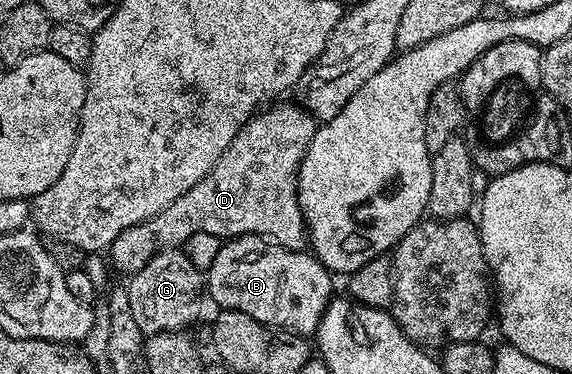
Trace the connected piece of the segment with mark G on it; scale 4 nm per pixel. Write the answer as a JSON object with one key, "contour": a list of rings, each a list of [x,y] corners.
{"contour":[[[166,249],[151,257],[151,261],[147,261],[147,265],[143,265],[143,269],[128,280],[127,288],[131,313],[135,315],[135,322],[145,337],[164,331],[184,332],[197,319],[197,298],[203,295],[203,272],[187,259],[181,249]]]}

